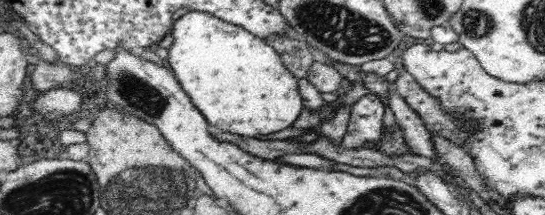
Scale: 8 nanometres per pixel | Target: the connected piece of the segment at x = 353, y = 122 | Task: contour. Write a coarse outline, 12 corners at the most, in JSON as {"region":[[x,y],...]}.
{"region":[[368,93],[349,111],[340,146],[380,151],[384,107]]}

